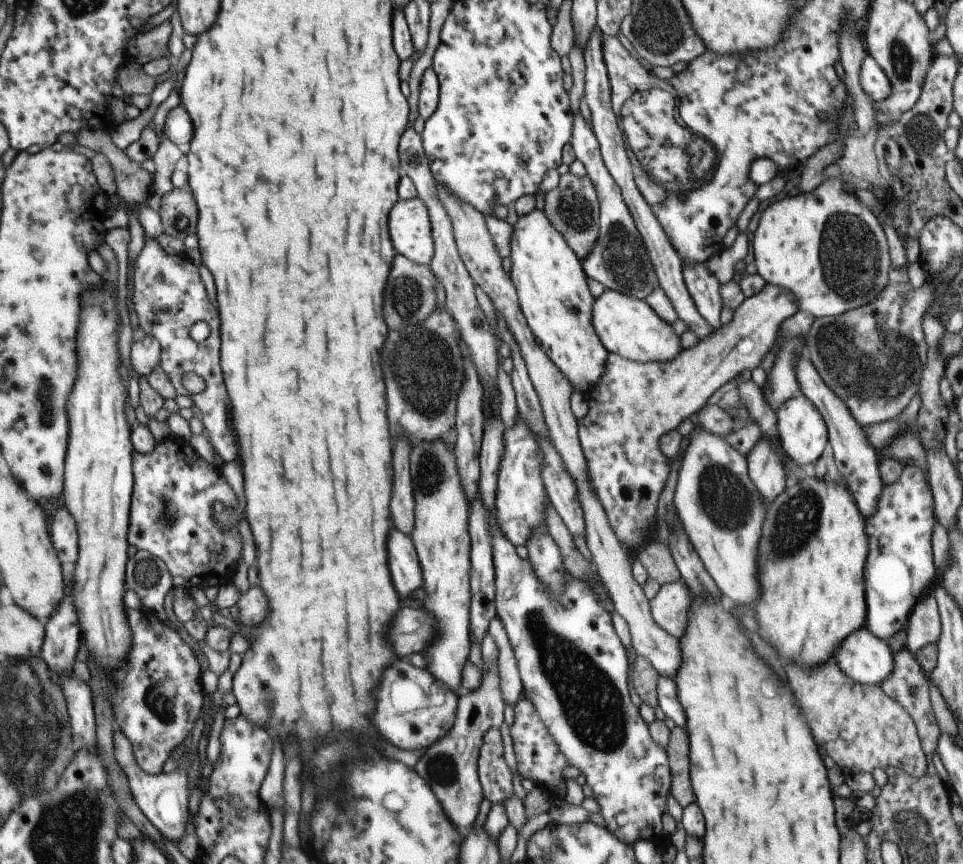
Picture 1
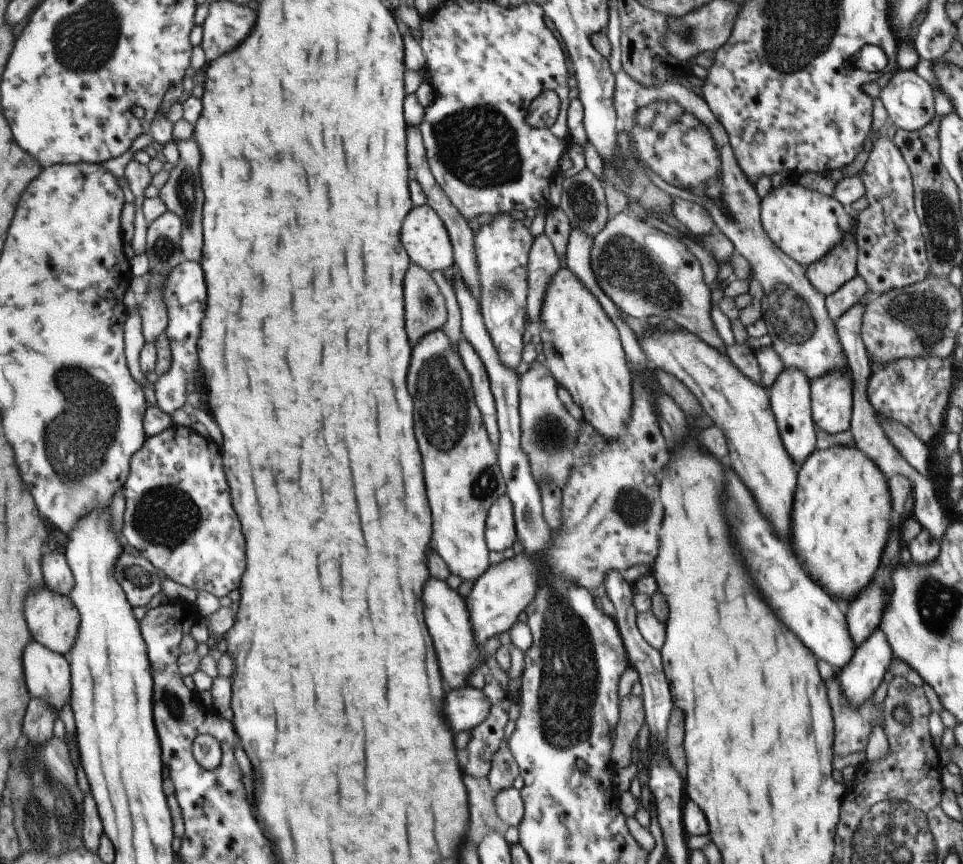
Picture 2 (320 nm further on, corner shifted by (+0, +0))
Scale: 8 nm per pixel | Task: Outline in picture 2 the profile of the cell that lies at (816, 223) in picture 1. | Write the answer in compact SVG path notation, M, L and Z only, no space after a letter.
M796 184L771 186L767 194L760 198L760 223L770 242L803 268L831 251L843 235L853 231L852 212L831 195Z

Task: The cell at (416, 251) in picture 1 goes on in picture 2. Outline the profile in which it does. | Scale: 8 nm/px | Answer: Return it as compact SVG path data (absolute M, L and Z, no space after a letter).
M425 205L411 207L403 224L399 240L411 263L425 272L452 267L452 246L444 224L436 212Z

